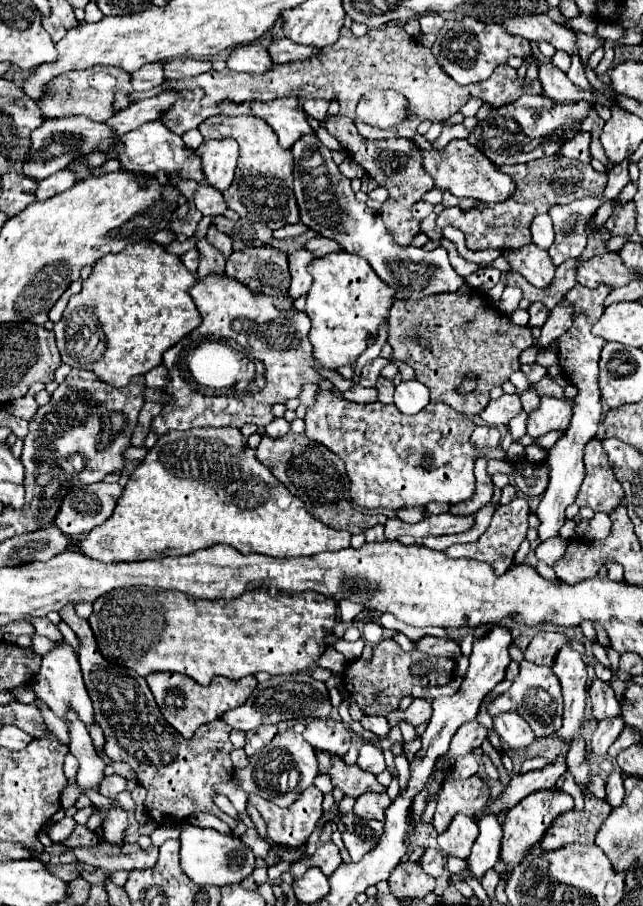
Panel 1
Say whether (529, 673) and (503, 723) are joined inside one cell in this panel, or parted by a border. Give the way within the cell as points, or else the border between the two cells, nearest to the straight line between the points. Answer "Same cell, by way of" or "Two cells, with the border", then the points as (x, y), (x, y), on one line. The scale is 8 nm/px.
Two cells, with the border (493, 717), (506, 712), (520, 714), (531, 726), (531, 729), (534, 730), (537, 737)

